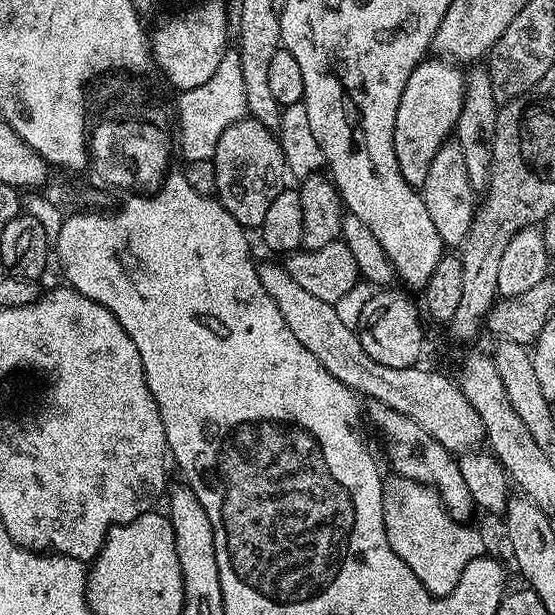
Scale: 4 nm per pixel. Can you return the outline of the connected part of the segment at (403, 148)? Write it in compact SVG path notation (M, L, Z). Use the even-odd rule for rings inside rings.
M437 56L419 62L412 76L408 76L396 108L394 147L404 180L408 180L410 186L420 188L424 184L432 156L436 156L436 152L455 133L460 108L464 104L465 87L463 71L455 63Z

